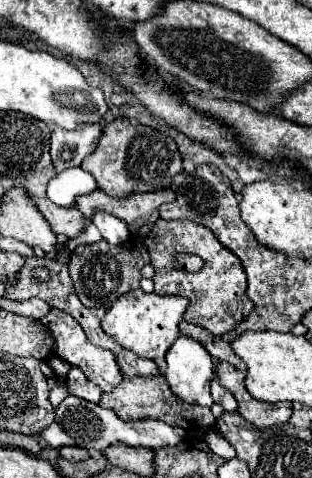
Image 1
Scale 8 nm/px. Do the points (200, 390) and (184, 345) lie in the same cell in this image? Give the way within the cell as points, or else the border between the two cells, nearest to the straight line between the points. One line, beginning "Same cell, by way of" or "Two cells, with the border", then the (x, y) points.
Same cell, by way of (182, 368)

